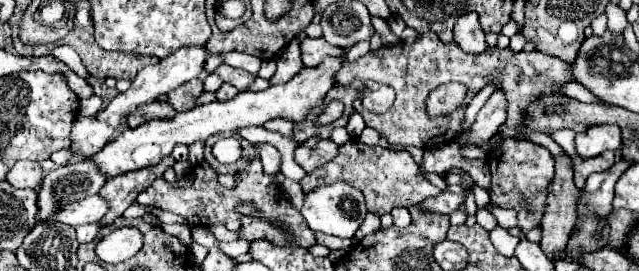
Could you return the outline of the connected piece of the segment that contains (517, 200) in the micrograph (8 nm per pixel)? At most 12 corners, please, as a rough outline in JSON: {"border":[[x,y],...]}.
{"border":[[503,140],[489,158],[491,200],[517,210],[519,228],[541,222],[553,156]]}

